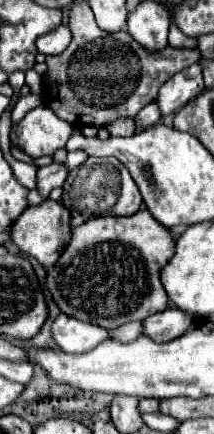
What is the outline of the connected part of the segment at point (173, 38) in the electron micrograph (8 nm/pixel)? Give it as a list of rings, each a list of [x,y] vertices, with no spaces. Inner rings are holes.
[[[170,25],[168,43],[175,48],[196,48],[197,40],[184,35],[176,25]]]

